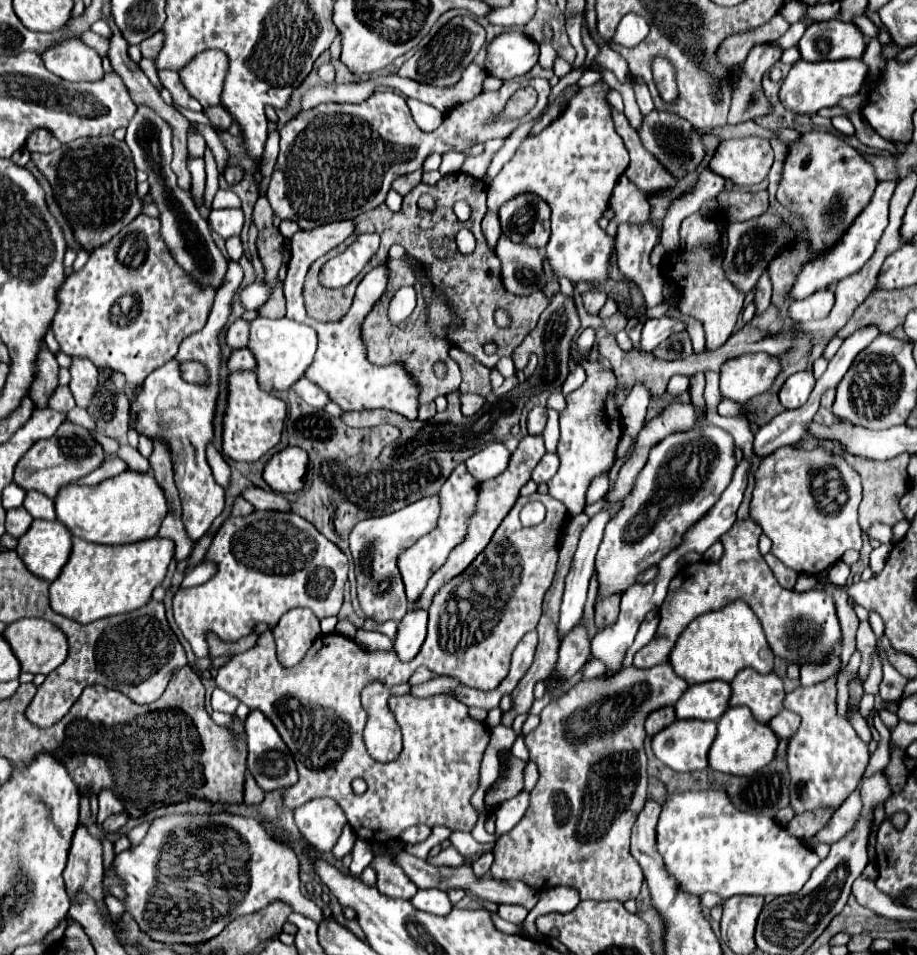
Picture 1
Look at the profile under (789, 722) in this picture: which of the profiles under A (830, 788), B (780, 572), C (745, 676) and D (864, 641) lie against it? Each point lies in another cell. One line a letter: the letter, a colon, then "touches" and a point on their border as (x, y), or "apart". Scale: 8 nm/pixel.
A: touches (799, 717)
B: apart
C: touches (774, 715)
D: apart

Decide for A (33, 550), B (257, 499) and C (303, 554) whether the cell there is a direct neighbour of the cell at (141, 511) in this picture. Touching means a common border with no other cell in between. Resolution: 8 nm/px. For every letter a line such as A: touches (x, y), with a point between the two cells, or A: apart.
A: touches (64, 525)
B: apart
C: apart

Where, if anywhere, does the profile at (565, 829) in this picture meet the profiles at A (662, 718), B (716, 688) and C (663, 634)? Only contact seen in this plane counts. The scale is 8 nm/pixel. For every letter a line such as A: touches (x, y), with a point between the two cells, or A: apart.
A: touches (650, 713)
B: touches (682, 695)
C: touches (651, 666)

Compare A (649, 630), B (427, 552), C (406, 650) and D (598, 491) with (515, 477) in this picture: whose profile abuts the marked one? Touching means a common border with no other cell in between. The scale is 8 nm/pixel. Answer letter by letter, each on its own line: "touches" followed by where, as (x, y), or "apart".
A: apart
B: touches (455, 548)
C: touches (419, 608)
D: apart

